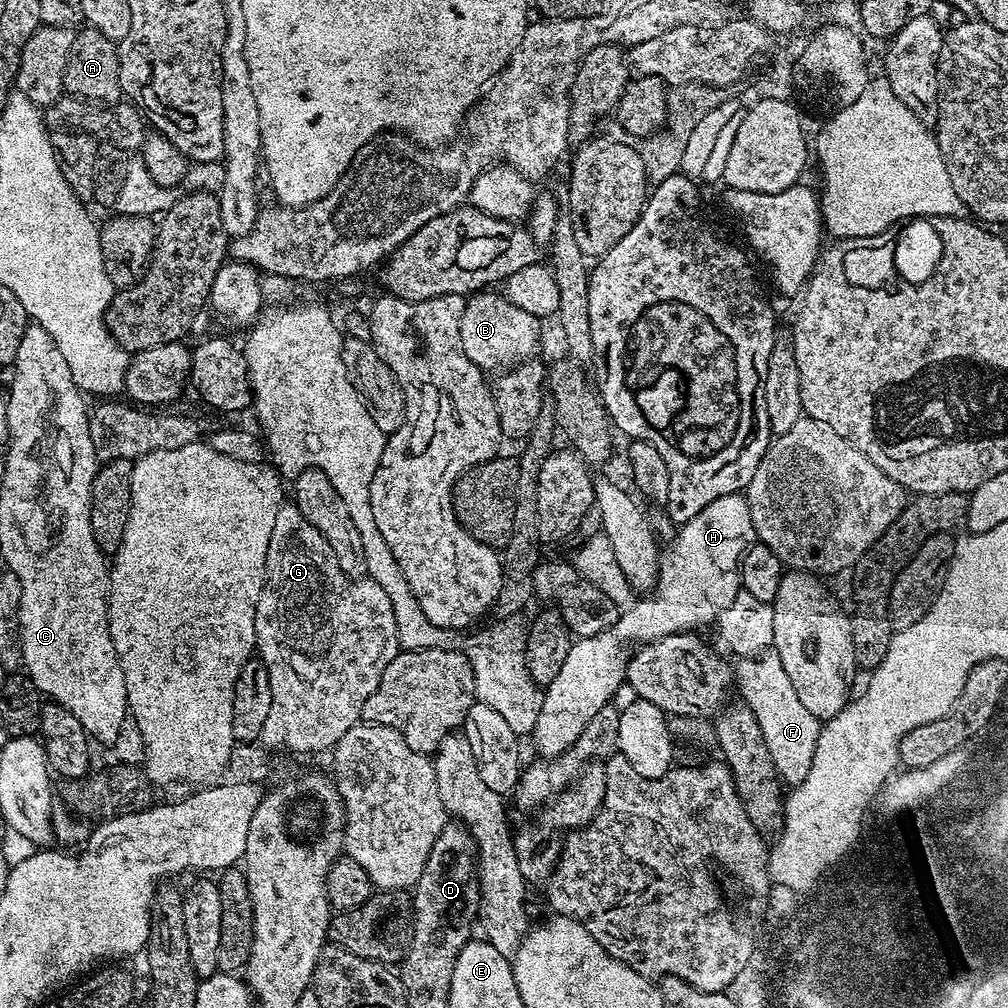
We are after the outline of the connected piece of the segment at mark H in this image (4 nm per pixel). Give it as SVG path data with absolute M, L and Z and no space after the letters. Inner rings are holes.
M743 495L723 496L714 498L706 510L694 514L690 522L679 525L678 531L672 536L669 548L663 549L660 558L660 576L656 579L656 587L643 598L635 599L627 605L616 620L614 626L608 627L600 634L579 637L572 642L564 664L558 675L543 691L543 702L539 708L535 728L530 733L536 742L536 748L547 758L555 758L566 751L582 734L586 723L602 710L604 705L611 703L616 692L627 679L629 651L624 646L639 646L673 636L679 632L700 630L703 624L719 621L722 610L734 602L734 598L742 590L740 587L740 559L744 551L757 539L756 531L750 518L747 499Z

